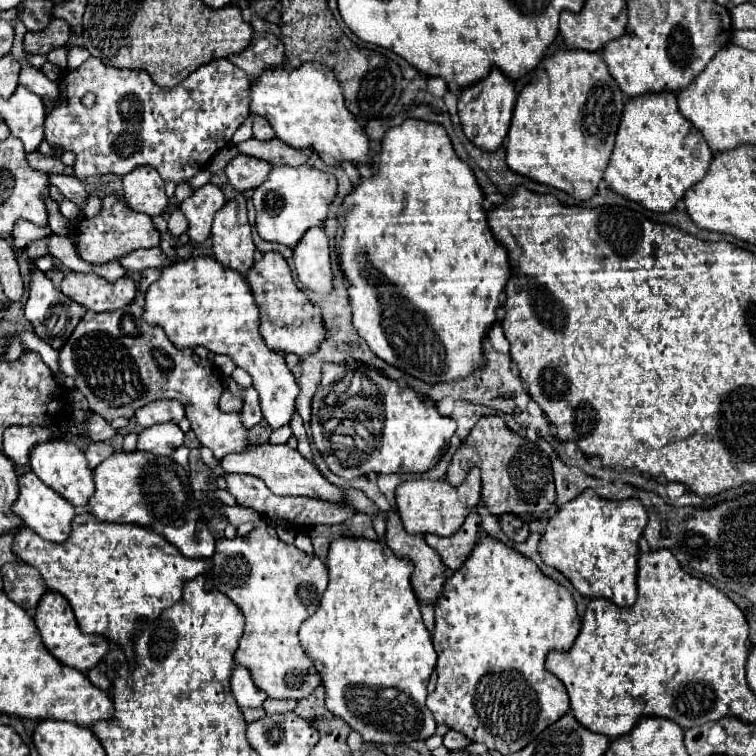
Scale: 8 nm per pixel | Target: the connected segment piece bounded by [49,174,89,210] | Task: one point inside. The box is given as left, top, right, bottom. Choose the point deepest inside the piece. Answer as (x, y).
(69, 186)

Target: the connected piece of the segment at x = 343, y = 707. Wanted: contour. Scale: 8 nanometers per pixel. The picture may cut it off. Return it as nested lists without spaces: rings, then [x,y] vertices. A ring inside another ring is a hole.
[[[337,538],[329,546],[325,566],[329,572],[327,590],[317,612],[301,624],[299,640],[317,672],[321,672],[327,710],[357,730],[363,742],[383,746],[427,740],[437,726],[425,706],[427,682],[437,664],[437,652],[409,584],[413,564],[407,558],[395,556],[383,540]]]

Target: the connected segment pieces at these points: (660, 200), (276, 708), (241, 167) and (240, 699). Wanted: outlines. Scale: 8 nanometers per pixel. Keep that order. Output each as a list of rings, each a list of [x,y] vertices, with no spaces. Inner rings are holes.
[[[641,94],[641,98],[629,98],[621,114],[609,166],[605,168],[605,182],[617,194],[643,204],[647,210],[669,212],[677,204],[677,200],[683,198],[685,190],[699,182],[709,170],[713,152],[707,144],[705,150],[697,150],[701,140],[703,140],[701,132],[683,114],[679,114],[675,94]]]
[[[267,698],[267,702],[263,704],[263,710],[267,714],[279,714],[279,712],[291,712],[295,708],[297,700],[271,700]]]
[[[239,154],[235,156],[231,162],[227,162],[225,166],[225,174],[229,178],[229,184],[237,190],[253,190],[257,188],[261,182],[265,182],[267,174],[269,174],[271,166],[265,160],[257,160],[253,156],[247,154]]]
[[[235,666],[233,674],[231,674],[231,692],[233,692],[233,696],[241,708],[243,706],[257,708],[267,698],[265,692],[255,686],[253,674],[249,674],[249,670],[245,670],[243,666]]]

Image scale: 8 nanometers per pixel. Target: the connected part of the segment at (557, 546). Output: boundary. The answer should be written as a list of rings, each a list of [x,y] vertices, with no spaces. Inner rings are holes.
[[[583,490],[579,496],[563,504],[555,516],[551,516],[539,540],[539,554],[547,566],[561,570],[579,590],[579,594],[587,598],[607,598],[617,606],[631,606],[637,598],[637,540],[641,538],[645,524],[647,512],[637,498],[609,500],[597,496],[593,490]]]

